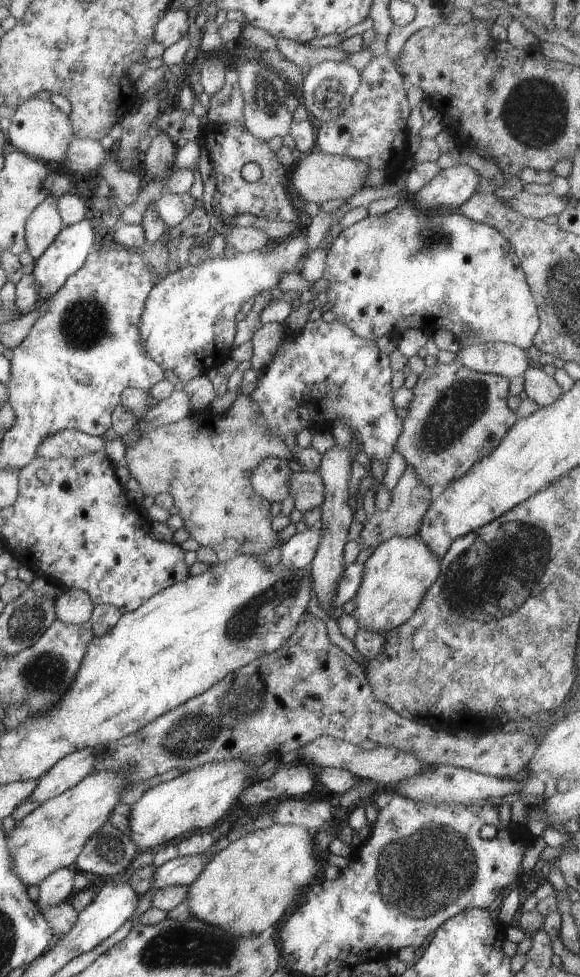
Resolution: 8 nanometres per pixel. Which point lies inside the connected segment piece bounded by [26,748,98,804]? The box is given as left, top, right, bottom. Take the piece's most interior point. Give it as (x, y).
(73, 768)

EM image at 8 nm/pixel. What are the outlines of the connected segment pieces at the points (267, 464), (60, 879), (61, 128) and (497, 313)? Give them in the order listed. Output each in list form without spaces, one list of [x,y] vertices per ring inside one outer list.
[[[270,457],[254,467],[254,470],[251,472],[251,483],[253,489],[262,496],[263,499],[276,504],[276,502],[281,503],[285,498],[288,498],[289,478],[292,474],[288,463],[289,461],[287,460]]]
[[[64,867],[49,874],[39,884],[39,900],[37,902],[40,910],[46,907],[60,904],[68,900],[75,892],[73,868]]]
[[[30,98],[18,106],[8,130],[8,142],[16,151],[44,162],[67,163],[67,150],[74,138],[71,119],[60,111],[54,103]]]
[[[404,196],[398,206],[390,212],[377,217],[368,216],[348,228],[346,227],[336,237],[327,252],[326,264],[323,277],[328,279],[329,289],[326,294],[329,296],[328,302],[333,306],[331,310],[336,314],[336,321],[346,324],[359,337],[374,341],[378,337],[399,337],[406,329],[420,329],[429,334],[438,329],[446,329],[456,337],[462,349],[482,343],[501,342],[516,345],[526,351],[533,344],[533,336],[539,329],[538,307],[515,250],[495,228],[467,219],[457,210],[434,208],[432,211],[427,211],[425,208],[419,207],[411,197]]]

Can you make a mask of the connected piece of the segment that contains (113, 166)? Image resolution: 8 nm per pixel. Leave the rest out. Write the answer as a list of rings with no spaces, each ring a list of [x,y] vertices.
[[[110,155],[106,162],[98,167],[97,172],[104,176],[108,182],[112,196],[119,203],[120,207],[130,206],[136,202],[136,198],[140,192],[140,182],[142,178],[134,172],[122,170],[122,167],[117,165],[113,156]]]

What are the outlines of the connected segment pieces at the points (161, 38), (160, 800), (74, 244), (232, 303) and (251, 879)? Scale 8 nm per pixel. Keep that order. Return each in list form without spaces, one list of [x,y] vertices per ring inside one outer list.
[[[170,8],[164,18],[154,27],[153,40],[162,43],[164,47],[172,46],[178,40],[182,40],[189,34],[192,15],[192,10],[187,8]]]
[[[242,759],[206,763],[183,771],[178,777],[145,791],[131,806],[127,835],[139,852],[144,852],[163,848],[186,832],[206,830],[237,802],[238,795],[251,785],[252,776],[255,775],[256,769]]]
[[[84,217],[80,222],[65,226],[50,244],[46,251],[34,261],[34,270],[31,273],[35,278],[39,303],[44,299],[50,299],[64,286],[70,275],[73,275],[86,262],[87,256],[94,249],[96,232],[90,227],[91,218]]]
[[[299,231],[294,232],[290,236],[290,238],[286,238],[283,240],[282,244],[277,242],[273,242],[268,246],[268,248],[259,251],[250,251],[247,253],[236,253],[233,257],[224,257],[220,258],[219,256],[214,255],[213,257],[209,258],[207,261],[202,263],[198,267],[194,267],[190,264],[182,267],[181,269],[170,273],[166,278],[163,278],[161,281],[158,281],[150,291],[148,298],[146,299],[144,308],[139,318],[139,328],[140,328],[140,338],[141,338],[141,349],[145,353],[145,355],[150,359],[153,360],[156,364],[159,364],[165,371],[166,374],[170,377],[178,380],[179,382],[183,382],[185,385],[190,379],[201,377],[202,375],[207,375],[212,368],[218,368],[222,365],[226,360],[231,358],[231,352],[234,349],[233,340],[237,331],[237,322],[236,322],[236,314],[240,311],[240,307],[250,298],[254,298],[257,294],[264,291],[270,291],[274,287],[278,286],[280,277],[284,273],[289,273],[290,271],[298,271],[297,264],[298,261],[304,260],[304,256],[308,254],[307,250],[307,242],[304,232]]]
[[[272,825],[240,837],[214,855],[188,887],[188,910],[191,916],[237,937],[258,936],[284,916],[300,890],[322,877],[320,860],[314,856],[314,850],[314,837],[298,825]]]

